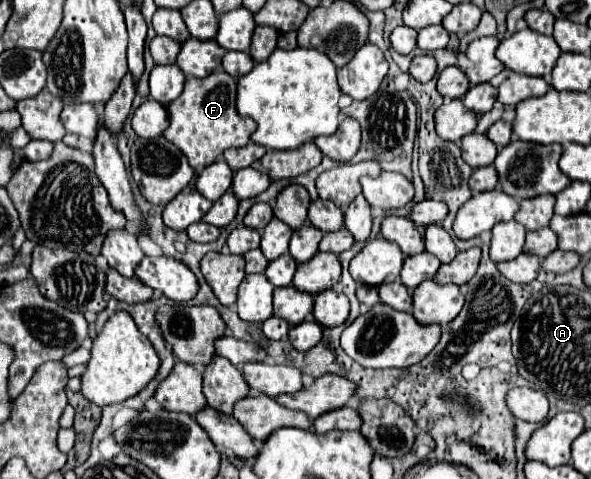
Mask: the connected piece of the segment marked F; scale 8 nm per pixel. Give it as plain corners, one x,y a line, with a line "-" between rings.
213,72
203,80
187,78
185,90
181,92
179,98
175,98
167,106
167,112
169,112
169,128
163,132
163,136
169,142
173,142
187,156
187,160
193,168
205,168
205,166
213,164
215,158
219,154
223,154
223,150
227,150
227,148
245,146
249,142
249,136
255,132
255,122
251,118
239,116
235,110
235,80
225,72

